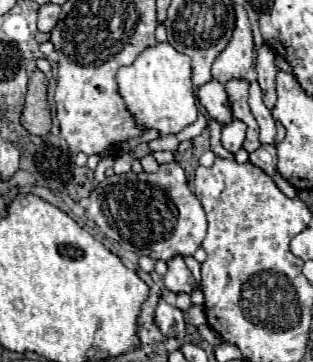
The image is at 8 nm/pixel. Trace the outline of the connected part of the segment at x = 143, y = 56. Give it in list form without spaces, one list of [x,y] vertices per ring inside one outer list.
[[[169,42],[145,48],[131,66],[119,68],[117,84],[131,118],[141,130],[157,130],[161,136],[179,134],[197,120],[199,112],[191,84],[191,62]]]

